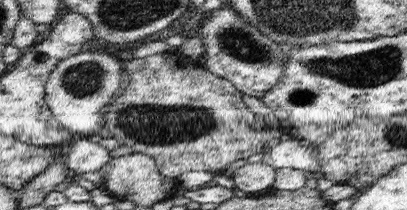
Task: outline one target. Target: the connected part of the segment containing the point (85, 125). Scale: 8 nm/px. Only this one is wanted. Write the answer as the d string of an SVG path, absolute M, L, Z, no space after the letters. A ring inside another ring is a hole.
M101 50L81 51L61 59L51 71L44 88L44 99L59 125L75 137L100 133L105 122L100 114L101 108L119 90L124 66L125 62L119 57Z

